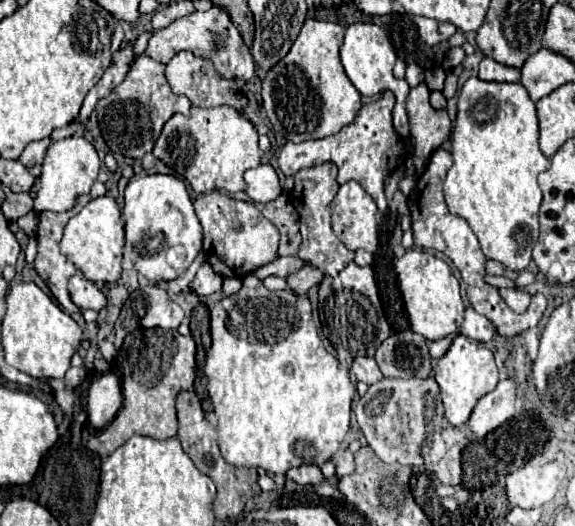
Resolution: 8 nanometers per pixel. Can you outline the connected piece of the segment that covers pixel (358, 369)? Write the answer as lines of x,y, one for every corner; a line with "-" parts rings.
354,358
352,362
352,372
356,374
358,380
366,382
366,384
374,384
382,378
382,372
378,370
378,364
374,358

